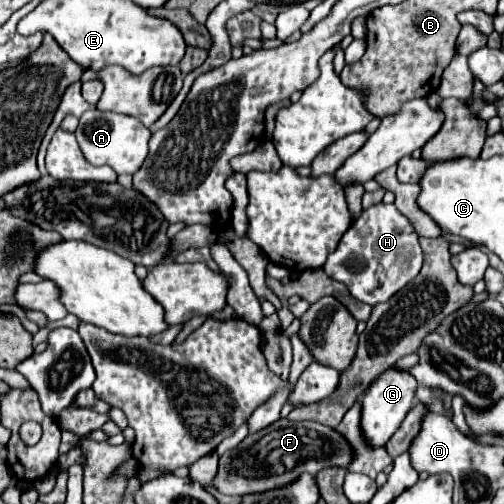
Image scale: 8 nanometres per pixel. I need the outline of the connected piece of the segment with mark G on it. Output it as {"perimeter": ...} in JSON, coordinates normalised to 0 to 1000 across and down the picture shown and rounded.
{"perimeter":[[[774,728],[762,740],[754,740],[750,752],[734,764],[734,772],[718,792],[718,851],[738,887],[762,883],[782,863],[782,855],[794,847],[806,819],[825,800],[825,772],[829,760],[813,744],[813,736],[794,736],[786,728]]]}

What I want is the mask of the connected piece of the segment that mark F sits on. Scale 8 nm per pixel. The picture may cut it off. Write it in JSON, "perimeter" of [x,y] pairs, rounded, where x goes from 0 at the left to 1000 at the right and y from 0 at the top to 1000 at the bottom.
{"perimeter":[[[552,831],[528,851],[492,863],[468,891],[448,895],[437,907],[437,927],[425,950],[425,966],[448,982],[504,982],[536,970],[571,966],[599,938],[615,938],[623,950],[647,927],[694,931],[702,915],[698,883],[679,859],[627,835],[571,835]]]}

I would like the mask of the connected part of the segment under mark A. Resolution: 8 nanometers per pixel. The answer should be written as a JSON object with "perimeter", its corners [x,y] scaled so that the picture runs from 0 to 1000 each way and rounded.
{"perimeter":[[[179,216],[159,228],[155,244],[155,288],[183,327],[218,327],[234,347],[242,343],[270,343],[290,308],[294,308],[294,280],[298,280],[298,256],[286,252],[274,236],[242,228],[242,224],[214,224]]]}

